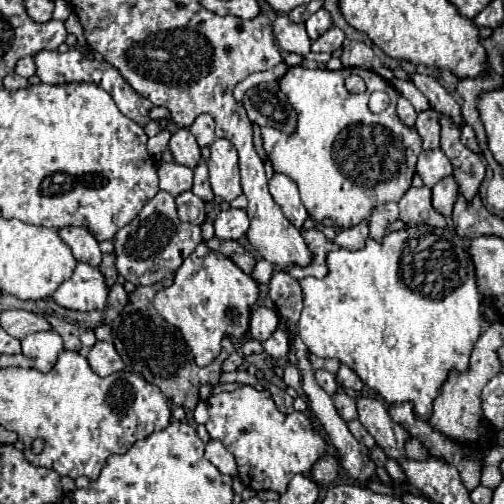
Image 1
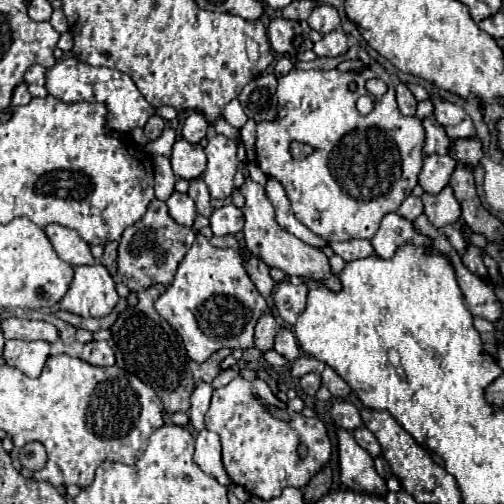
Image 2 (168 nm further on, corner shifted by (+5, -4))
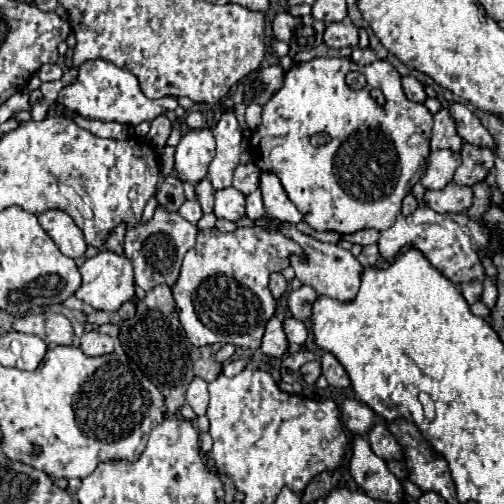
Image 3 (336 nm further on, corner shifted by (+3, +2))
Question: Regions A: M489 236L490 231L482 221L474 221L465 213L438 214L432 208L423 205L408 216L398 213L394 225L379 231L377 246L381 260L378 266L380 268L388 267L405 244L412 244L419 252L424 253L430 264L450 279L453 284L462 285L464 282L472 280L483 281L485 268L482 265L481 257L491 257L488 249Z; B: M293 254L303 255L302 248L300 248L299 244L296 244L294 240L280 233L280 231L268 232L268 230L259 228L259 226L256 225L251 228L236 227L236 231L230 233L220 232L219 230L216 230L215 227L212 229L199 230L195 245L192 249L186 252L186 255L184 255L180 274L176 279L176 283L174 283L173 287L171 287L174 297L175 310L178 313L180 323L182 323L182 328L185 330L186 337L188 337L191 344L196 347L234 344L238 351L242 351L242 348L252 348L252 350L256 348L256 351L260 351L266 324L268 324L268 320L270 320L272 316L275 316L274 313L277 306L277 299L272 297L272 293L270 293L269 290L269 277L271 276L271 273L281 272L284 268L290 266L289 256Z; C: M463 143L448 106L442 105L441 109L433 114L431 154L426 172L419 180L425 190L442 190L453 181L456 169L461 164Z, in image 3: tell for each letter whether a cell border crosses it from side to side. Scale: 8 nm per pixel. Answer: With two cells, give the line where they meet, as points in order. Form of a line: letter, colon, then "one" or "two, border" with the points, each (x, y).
A: one
B: one
C: two, border (431, 151), (441, 148), (460, 151)

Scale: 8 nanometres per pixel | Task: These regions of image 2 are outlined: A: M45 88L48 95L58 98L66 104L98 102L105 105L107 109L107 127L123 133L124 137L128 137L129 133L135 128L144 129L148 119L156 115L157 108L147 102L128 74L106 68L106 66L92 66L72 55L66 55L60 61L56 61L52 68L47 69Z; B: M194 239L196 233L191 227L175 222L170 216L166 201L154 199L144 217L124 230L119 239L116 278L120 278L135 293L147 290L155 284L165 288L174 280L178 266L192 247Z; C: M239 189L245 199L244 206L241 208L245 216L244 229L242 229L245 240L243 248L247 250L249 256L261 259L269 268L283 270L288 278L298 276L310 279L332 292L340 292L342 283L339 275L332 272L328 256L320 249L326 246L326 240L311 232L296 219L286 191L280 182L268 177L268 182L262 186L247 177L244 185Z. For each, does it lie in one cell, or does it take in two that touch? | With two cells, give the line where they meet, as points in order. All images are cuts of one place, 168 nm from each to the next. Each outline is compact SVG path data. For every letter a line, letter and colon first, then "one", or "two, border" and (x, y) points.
A: one
B: one
C: two, border (263, 186), (265, 195), (272, 206), (275, 221), (303, 241), (319, 248)

